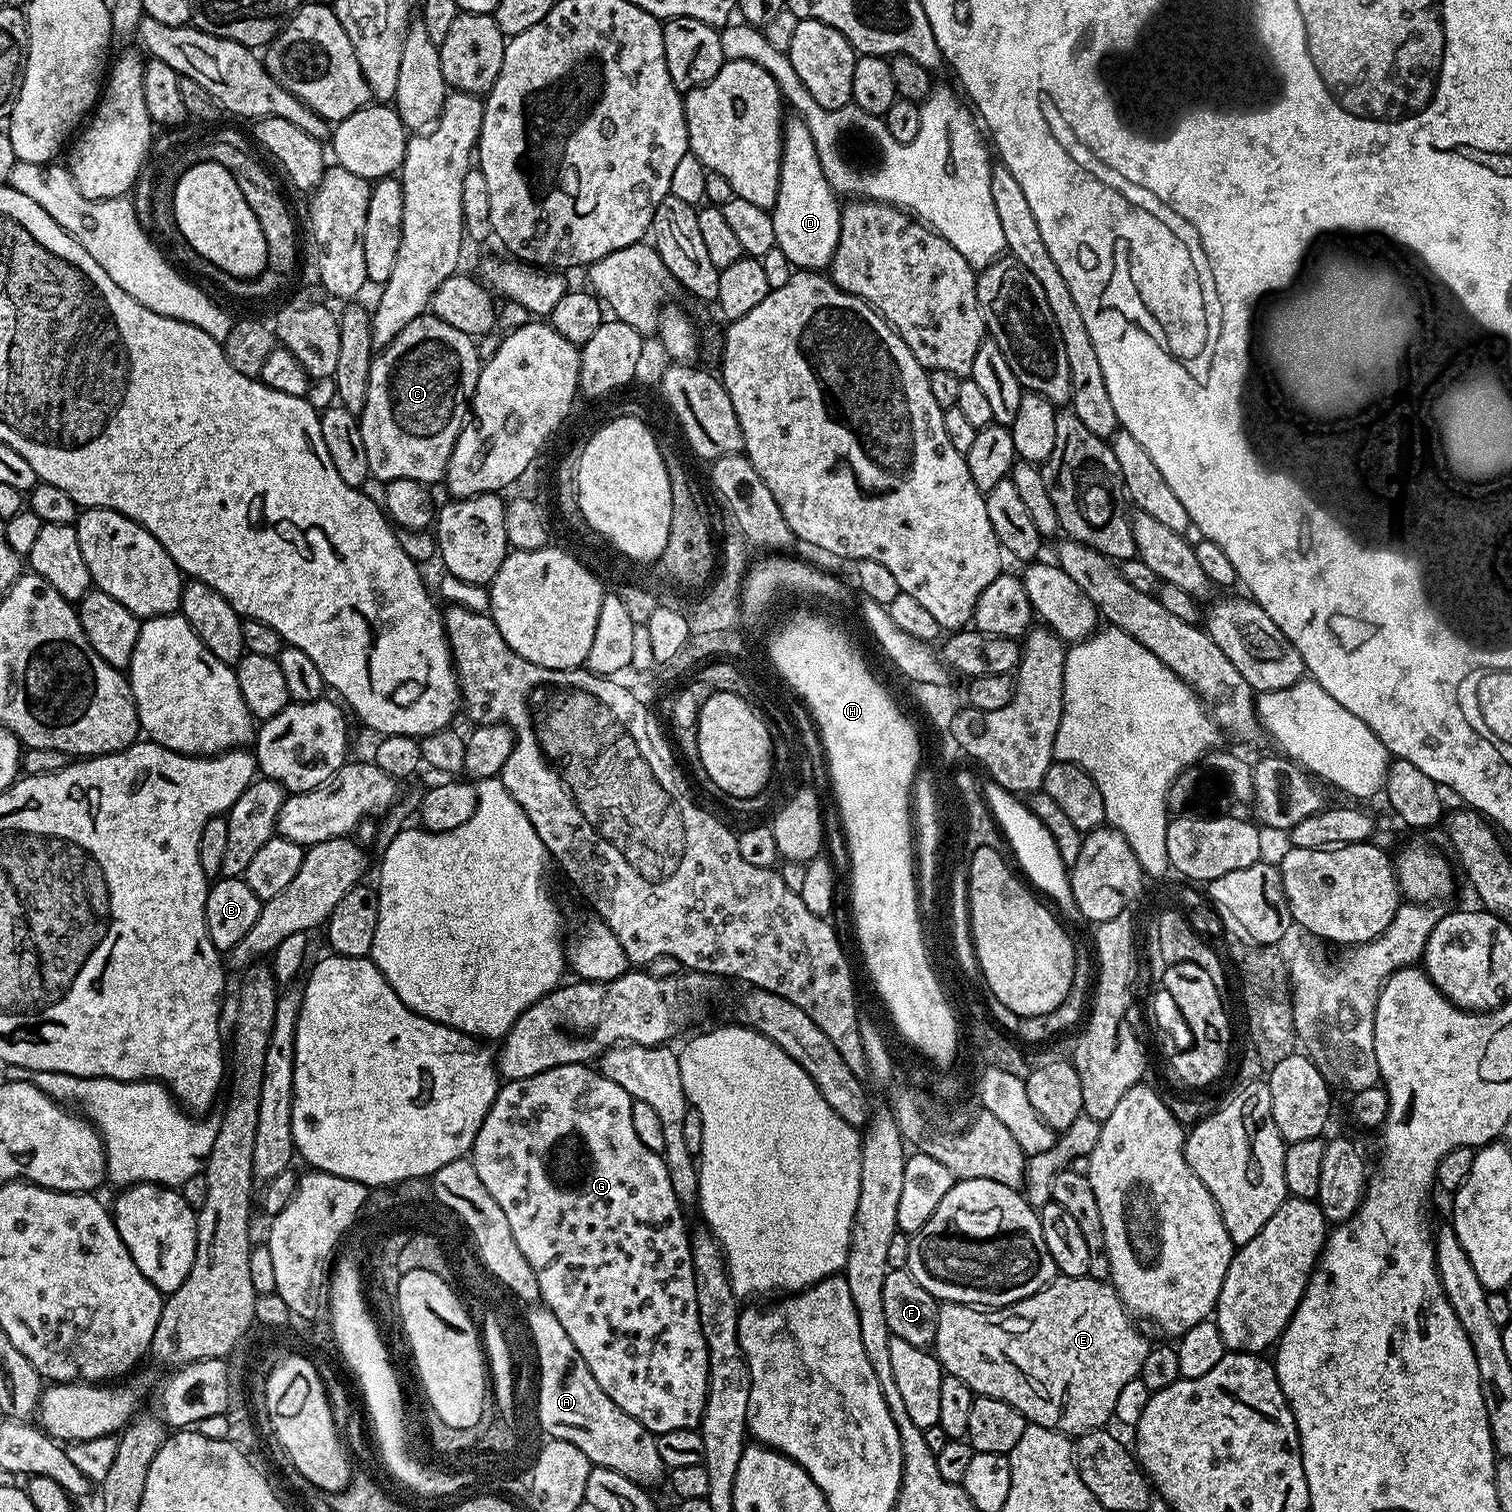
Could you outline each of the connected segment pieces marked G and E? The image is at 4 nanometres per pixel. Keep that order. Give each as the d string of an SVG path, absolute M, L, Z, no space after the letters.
M567 1064L530 1078L501 1083L500 1093L482 1122L482 1130L478 1130L474 1138L470 1159L474 1170L478 1170L478 1178L482 1178L482 1186L490 1190L490 1198L502 1206L502 1214L506 1214L506 1222L510 1222L514 1242L518 1250L526 1254L526 1262L530 1262L530 1270L534 1270L534 1278L538 1278L543 1307L549 1308L554 1318L562 1322L562 1330L570 1334L570 1342L574 1342L590 1374L594 1374L594 1382L598 1382L605 1394L619 1408L626 1410L630 1418L638 1418L638 1422L654 1434L675 1428L699 1429L708 1393L708 1355L706 1338L702 1338L702 1326L698 1322L690 1228L684 1225L685 1209L674 1194L674 1186L670 1186L670 1174L663 1155L642 1146L642 1138L638 1138L634 1130L634 1118L630 1118L632 1102L632 1097L618 1086L618 1082L606 1078L603 1072L588 1064Z
M1057 1275L1030 1298L1002 1308L981 1310L966 1304L941 1303L936 1314L934 1355L947 1375L962 1378L975 1395L998 1398L1014 1406L1028 1424L1079 1438L1083 1432L1104 1428L1107 1420L1115 1417L1118 1394L1122 1394L1126 1382L1139 1377L1150 1342L1132 1323L1133 1317L1111 1283L1089 1275Z

